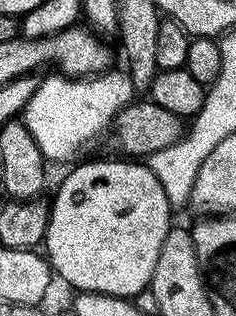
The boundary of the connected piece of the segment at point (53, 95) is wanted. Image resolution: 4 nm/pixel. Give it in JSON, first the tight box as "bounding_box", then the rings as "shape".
{"bounding_box":[24,71,136,162],"shape":[[[107,71],[101,75],[95,75],[89,79],[75,79],[65,75],[53,75],[45,81],[39,80],[36,95],[26,104],[24,110],[24,122],[32,139],[39,145],[45,160],[52,161],[70,161],[73,162],[78,152],[85,147],[89,141],[94,141],[102,132],[107,132],[108,126],[117,117],[119,111],[131,101],[135,100],[136,90],[134,84],[130,81],[125,72],[114,73]]]}

